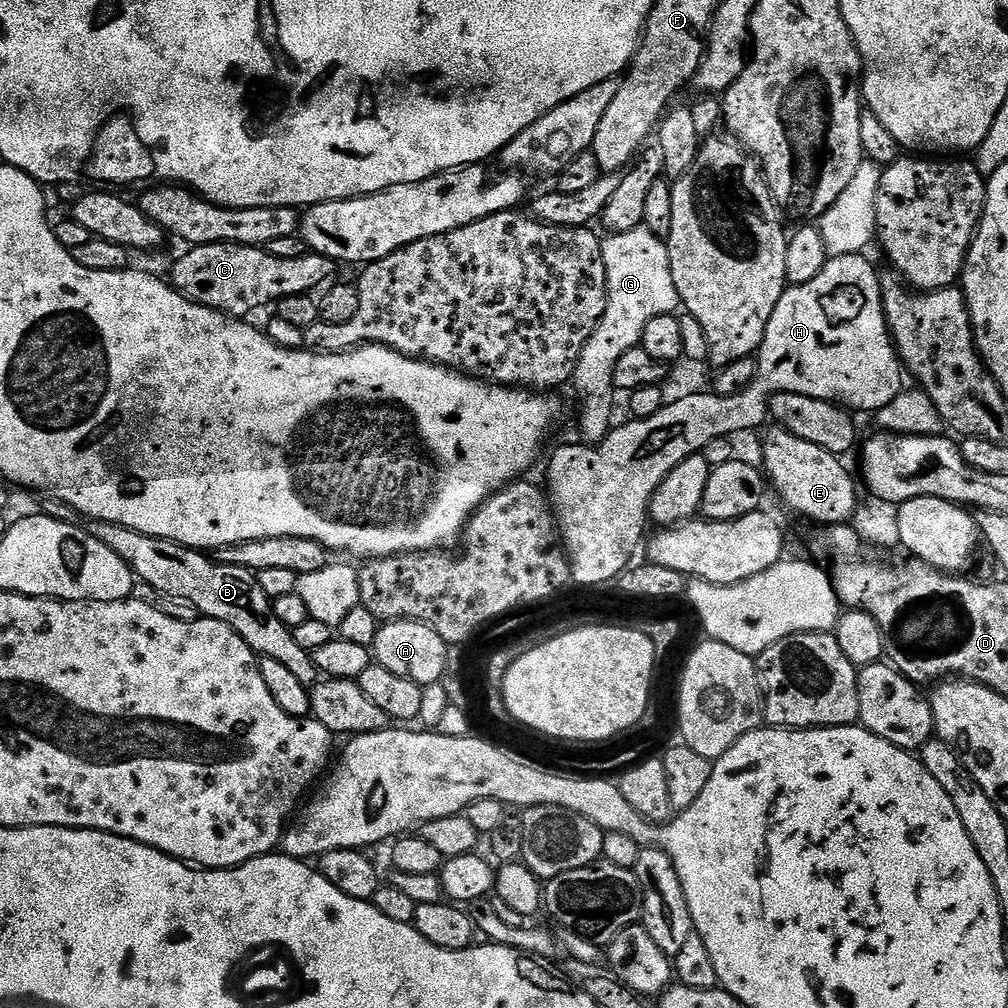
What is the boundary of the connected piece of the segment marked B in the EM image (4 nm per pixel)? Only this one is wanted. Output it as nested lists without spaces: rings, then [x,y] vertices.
[[[93,520],[87,525],[88,533],[100,542],[106,542],[110,550],[132,565],[137,577],[144,580],[156,592],[164,596],[173,596],[176,600],[185,600],[197,608],[201,617],[217,620],[230,626],[252,647],[260,658],[274,658],[274,662],[282,662],[287,666],[298,682],[309,686],[317,683],[318,673],[312,653],[303,648],[295,640],[293,629],[278,622],[278,614],[274,614],[272,597],[262,590],[257,573],[249,568],[222,564],[219,559],[210,557],[198,548],[187,548],[173,540],[154,538],[146,534],[138,534],[129,528],[123,528],[110,522]]]

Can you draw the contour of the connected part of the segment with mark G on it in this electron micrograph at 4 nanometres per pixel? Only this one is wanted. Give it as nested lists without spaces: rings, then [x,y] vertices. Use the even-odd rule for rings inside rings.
[[[640,225],[634,230],[611,233],[601,239],[601,244],[606,263],[607,306],[579,355],[572,379],[572,386],[582,400],[578,438],[588,447],[600,445],[614,426],[614,369],[619,359],[639,345],[649,320],[673,315],[680,306],[680,295],[670,272],[667,243],[658,239],[649,228]]]

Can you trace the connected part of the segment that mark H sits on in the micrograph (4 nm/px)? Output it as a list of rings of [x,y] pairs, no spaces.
[[[864,254],[833,256],[826,266],[822,266],[822,274],[818,274],[818,278],[785,288],[778,306],[774,306],[774,314],[770,314],[758,353],[759,379],[764,379],[773,393],[806,394],[810,398],[838,404],[853,413],[872,414],[879,413],[880,409],[900,396],[905,387],[906,372],[884,317],[881,273],[876,273],[875,266],[866,257]]]

